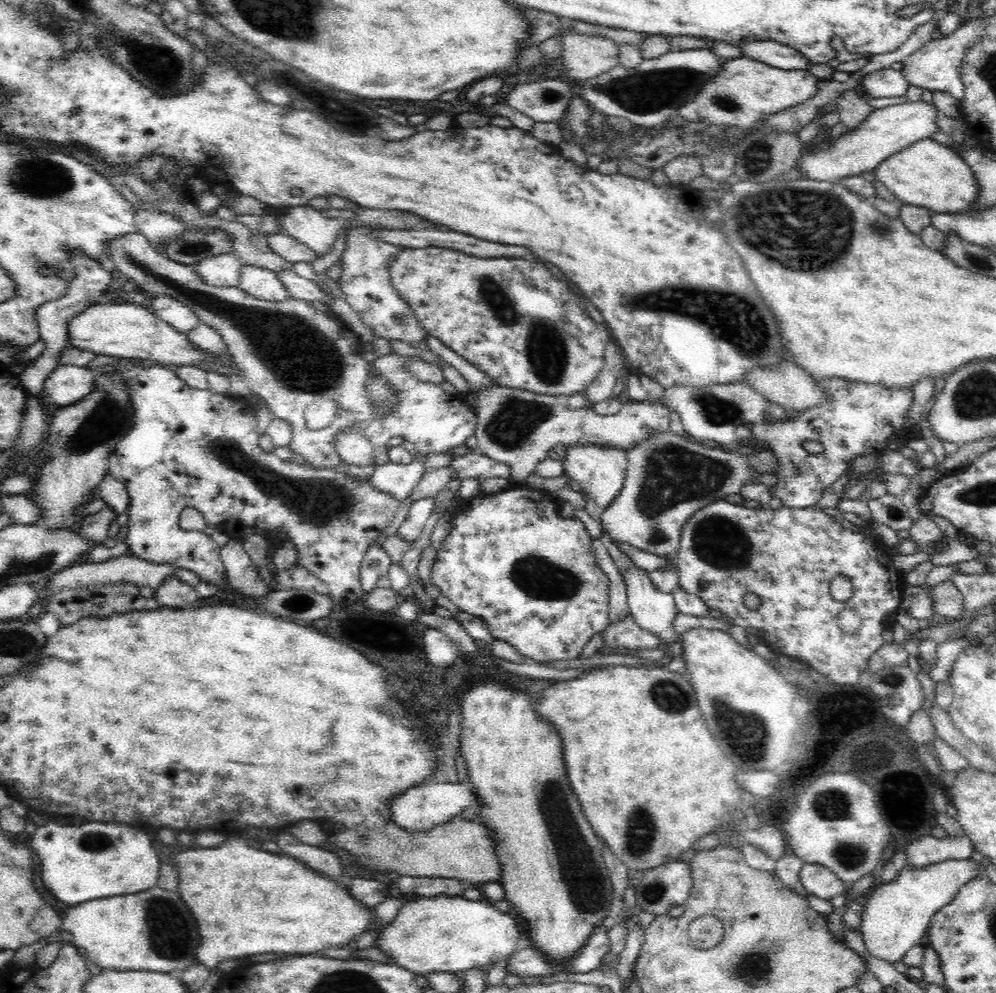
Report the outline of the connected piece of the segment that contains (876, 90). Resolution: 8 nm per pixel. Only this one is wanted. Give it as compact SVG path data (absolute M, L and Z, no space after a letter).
M892 68L872 72L872 74L864 76L864 80L862 80L863 90L876 98L906 97L906 90L910 85L902 71Z

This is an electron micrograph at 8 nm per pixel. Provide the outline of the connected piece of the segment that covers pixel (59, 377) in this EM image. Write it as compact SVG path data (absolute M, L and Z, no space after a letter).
M60 364L44 382L44 391L59 407L72 406L94 392L96 380L90 368Z

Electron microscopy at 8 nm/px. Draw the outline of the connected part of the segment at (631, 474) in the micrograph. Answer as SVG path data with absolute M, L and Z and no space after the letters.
M671 430L656 432L627 451L628 466L624 486L620 494L614 498L614 502L601 515L602 525L613 541L619 540L663 557L676 554L680 548L684 524L700 508L718 500L726 500L728 496L740 494L744 484L758 482L756 474L774 474L778 470L778 457L768 449L742 454L728 447L694 441L687 435L680 435Z

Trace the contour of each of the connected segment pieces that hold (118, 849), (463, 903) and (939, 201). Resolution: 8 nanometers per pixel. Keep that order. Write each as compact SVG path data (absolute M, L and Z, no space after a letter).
M46 822L32 833L30 848L41 861L44 886L69 906L150 890L156 886L162 866L151 837L144 829L126 823L84 822L75 826Z
M432 896L420 897L414 901L405 900L406 906L399 910L392 924L381 929L381 935L377 938L376 947L383 950L393 958L396 965L425 976L432 971L461 972L493 964L502 960L508 960L518 950L518 940L525 936L520 930L520 924L516 916L501 912L491 906L486 900L469 900L461 896Z
M934 139L920 140L886 158L874 170L879 181L895 194L898 204L920 206L939 213L972 208L978 198L978 181L972 168L954 149Z

